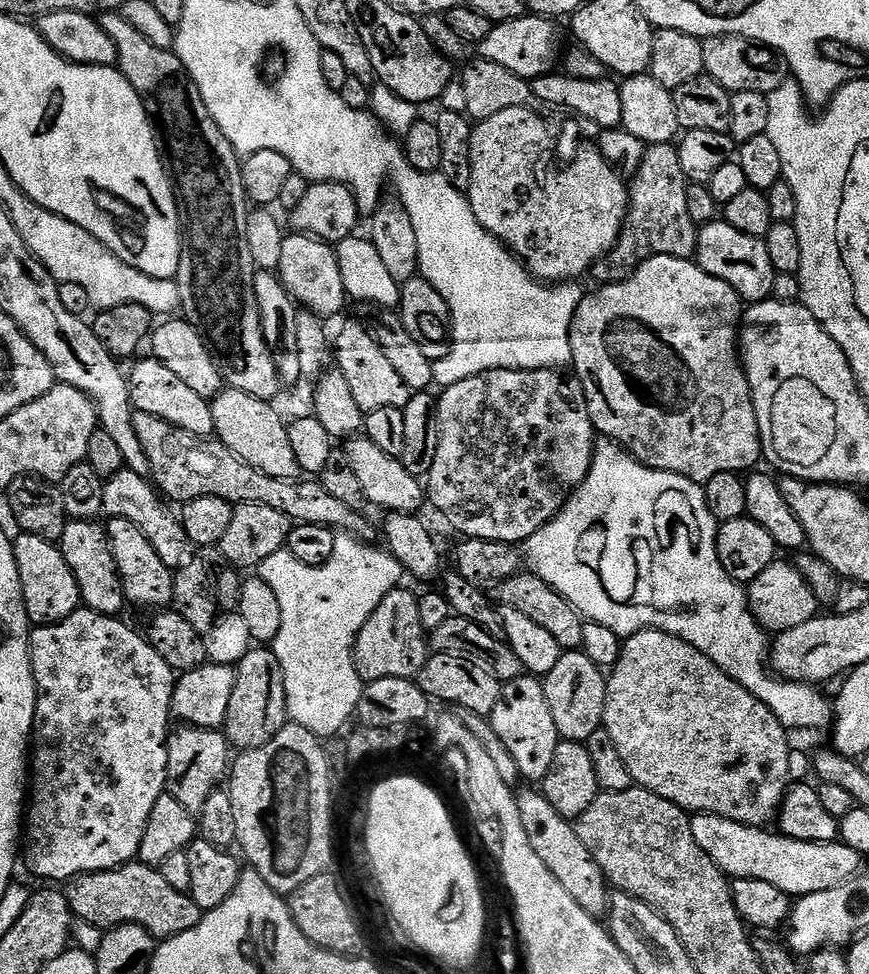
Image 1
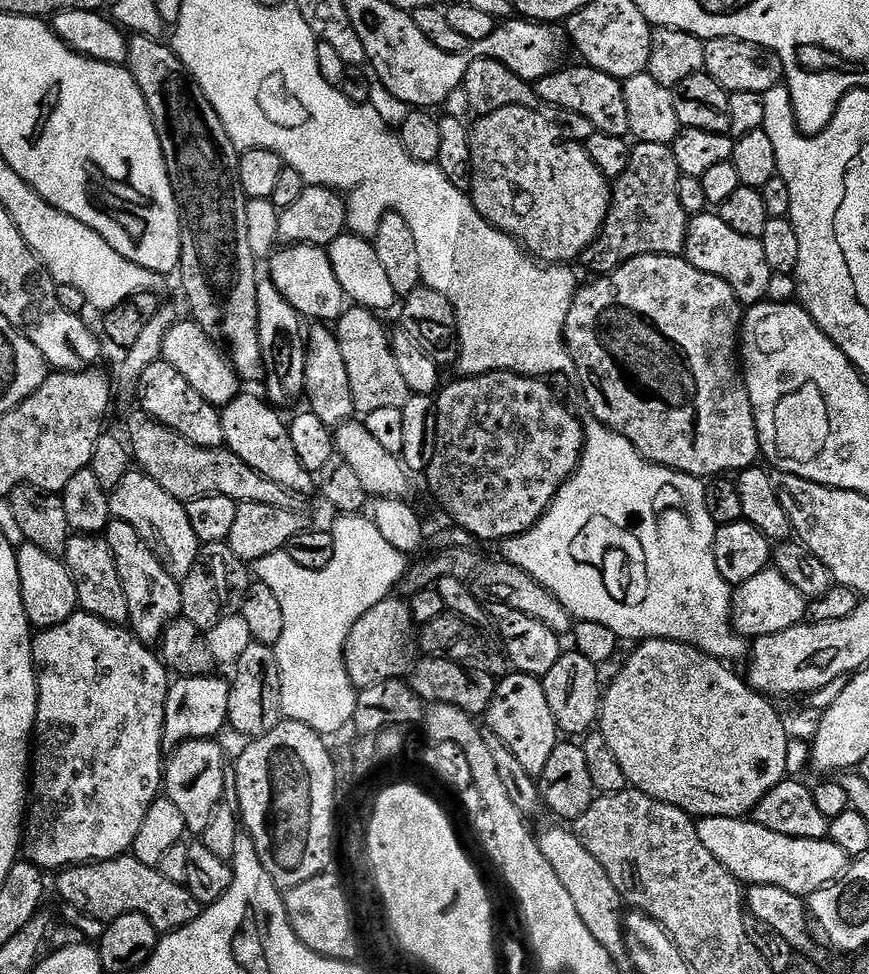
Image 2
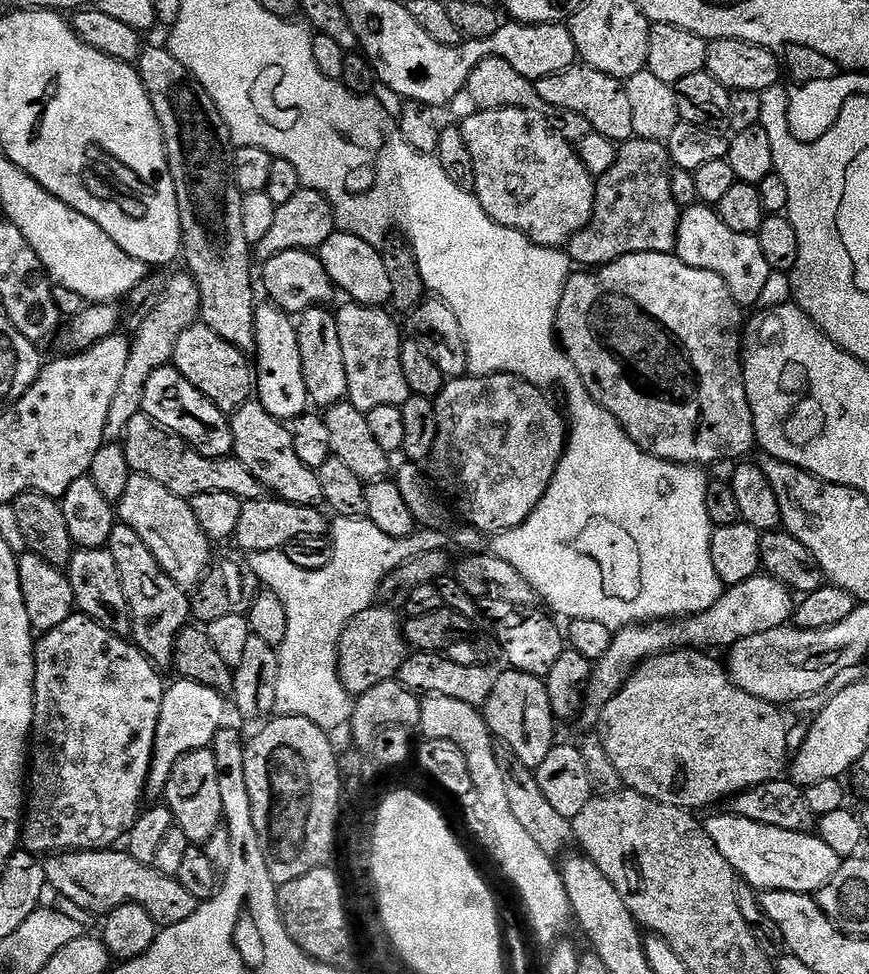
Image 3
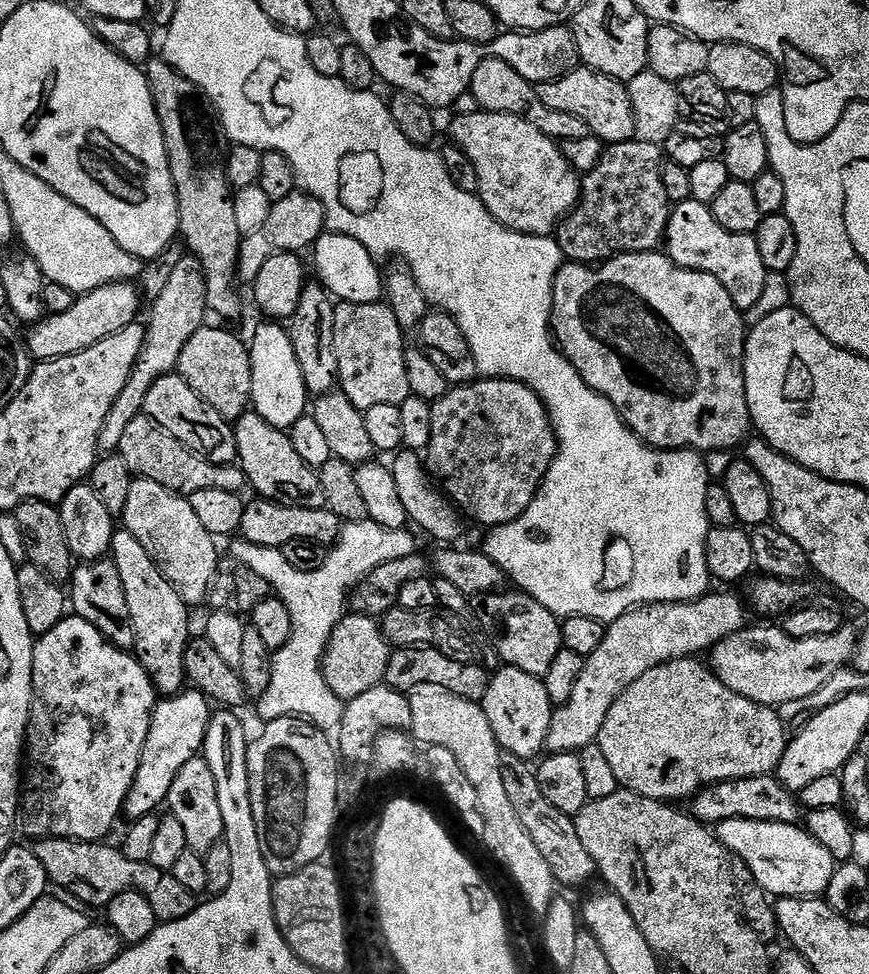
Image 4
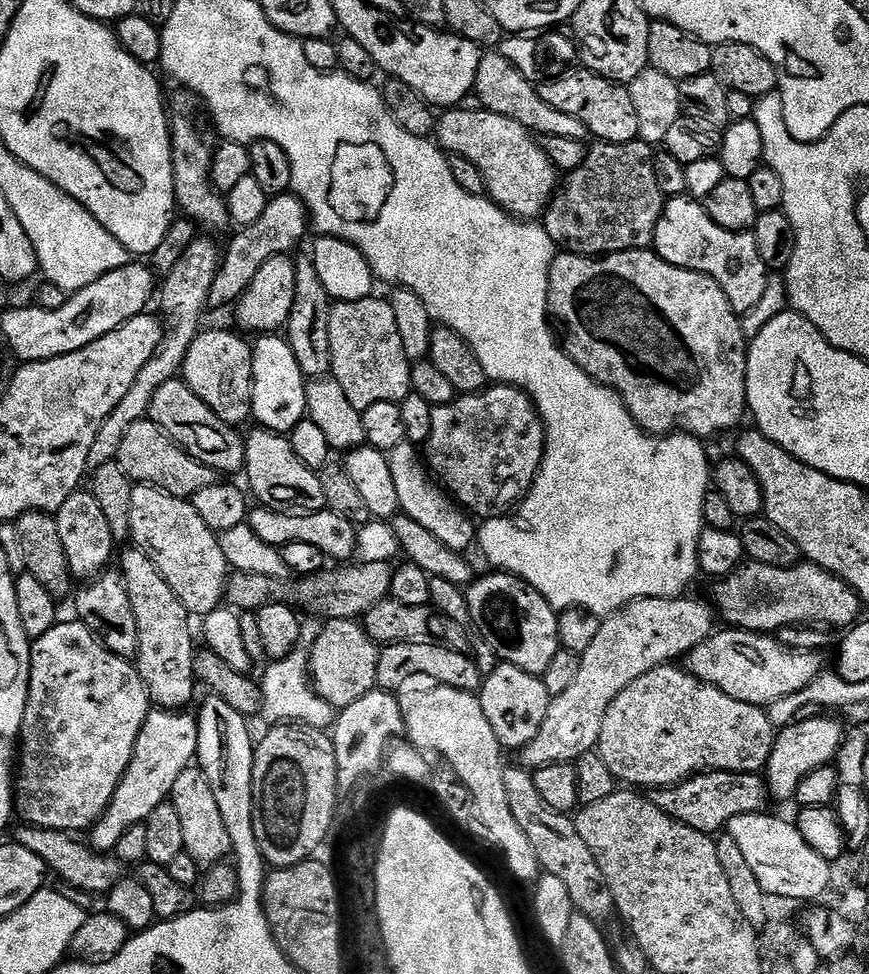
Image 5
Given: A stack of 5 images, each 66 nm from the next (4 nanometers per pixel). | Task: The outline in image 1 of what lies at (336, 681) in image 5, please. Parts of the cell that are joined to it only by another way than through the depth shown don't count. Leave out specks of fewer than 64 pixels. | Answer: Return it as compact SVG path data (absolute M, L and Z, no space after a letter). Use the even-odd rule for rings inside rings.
M401 586L386 594L356 636L352 653L360 679L365 682L382 678L411 680L419 677L422 666L426 666L430 655L430 636L422 626L422 614L418 614L417 593L407 592L406 588Z

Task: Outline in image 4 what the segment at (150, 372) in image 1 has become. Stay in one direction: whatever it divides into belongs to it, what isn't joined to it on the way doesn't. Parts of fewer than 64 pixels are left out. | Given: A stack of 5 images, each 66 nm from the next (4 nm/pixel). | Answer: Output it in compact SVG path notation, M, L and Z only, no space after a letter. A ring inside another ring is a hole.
M178 374L163 376L150 386L150 394L146 394L146 406L143 415L154 418L162 430L170 430L182 446L186 446L195 456L201 456L212 464L236 464L236 434L233 425L214 410Z

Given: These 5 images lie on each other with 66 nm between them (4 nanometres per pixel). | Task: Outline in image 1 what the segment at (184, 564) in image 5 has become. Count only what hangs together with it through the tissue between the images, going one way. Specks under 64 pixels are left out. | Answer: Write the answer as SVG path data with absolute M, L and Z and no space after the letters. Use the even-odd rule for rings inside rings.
M125 467L118 474L105 479L102 506L105 517L126 518L134 522L134 526L138 526L138 530L146 534L150 546L158 550L158 558L162 558L168 568L179 569L189 559L188 535L173 505L145 477L134 474L134 470Z

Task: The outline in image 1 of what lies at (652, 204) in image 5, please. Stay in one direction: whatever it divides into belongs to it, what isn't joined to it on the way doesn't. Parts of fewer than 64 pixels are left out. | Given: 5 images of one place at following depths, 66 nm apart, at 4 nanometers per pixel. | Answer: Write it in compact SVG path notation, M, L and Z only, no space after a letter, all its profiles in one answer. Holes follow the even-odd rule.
M675 143L645 147L642 166L638 166L638 170L630 176L624 229L620 231L620 237L606 259L593 264L590 269L590 276L596 279L597 285L616 284L621 280L621 274L635 269L636 265L649 260L651 256L673 256L683 260L695 257L698 226L690 218L690 209L686 207L689 183L682 174L682 162L678 162Z

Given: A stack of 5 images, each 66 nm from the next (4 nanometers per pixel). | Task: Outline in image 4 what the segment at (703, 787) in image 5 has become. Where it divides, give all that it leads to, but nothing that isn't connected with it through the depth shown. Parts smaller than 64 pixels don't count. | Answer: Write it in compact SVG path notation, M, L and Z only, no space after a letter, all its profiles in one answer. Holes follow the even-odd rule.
M775 775L712 784L692 797L690 814L700 823L709 826L715 826L727 820L757 820L779 824L800 824L802 820L799 799L789 788L782 786Z

